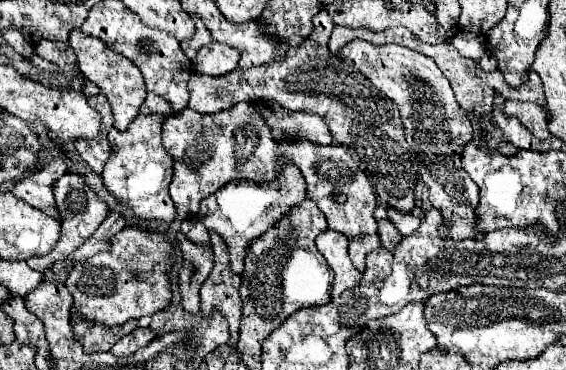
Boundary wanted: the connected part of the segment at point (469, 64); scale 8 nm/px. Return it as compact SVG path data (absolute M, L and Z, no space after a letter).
M336 25L334 31L332 31L332 37L330 37L330 43L328 43L328 49L338 57L338 51L354 41L354 39L364 39L364 41L370 41L374 45L386 45L386 43L396 43L396 45L404 45L408 49L414 49L426 57L430 57L438 69L444 73L444 77L450 81L452 89L454 89L454 95L456 95L456 101L458 105L466 111L466 113L474 113L476 117L490 117L492 111L494 111L494 97L500 95L504 99L512 99L512 101L532 101L532 103L538 103L544 111L546 111L546 119L550 119L550 113L548 113L548 105L546 105L546 97L544 97L544 85L540 81L540 77L532 71L530 73L530 79L522 85L522 87L510 87L504 77L502 77L502 71L496 69L492 73L486 73L480 69L480 65L472 59L466 59L462 57L454 47L452 43L442 43L442 45L430 45L430 43L424 43L420 41L418 37L414 37L412 31L408 31L406 27L392 27L392 29L384 29L384 31L370 31L370 29L364 29L364 27L358 27L358 29L352 29L348 25Z

